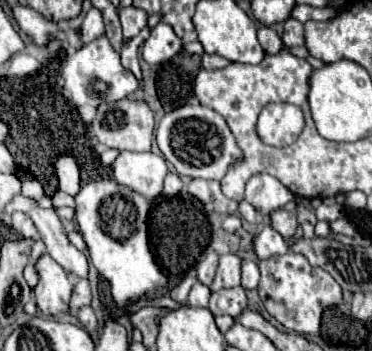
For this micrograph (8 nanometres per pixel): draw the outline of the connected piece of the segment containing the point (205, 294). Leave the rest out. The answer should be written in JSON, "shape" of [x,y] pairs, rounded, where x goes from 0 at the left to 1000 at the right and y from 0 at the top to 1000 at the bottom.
{"shape":[[[527,803],[527,809],[516,815],[511,838],[505,838],[505,866],[511,866],[511,872],[559,872],[565,838],[570,838],[570,832],[565,832],[559,815]]]}

